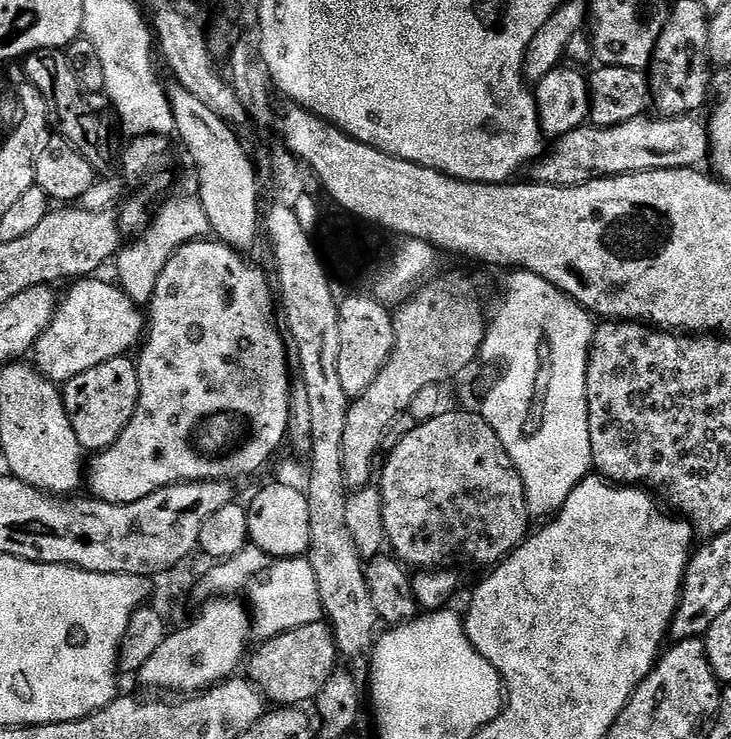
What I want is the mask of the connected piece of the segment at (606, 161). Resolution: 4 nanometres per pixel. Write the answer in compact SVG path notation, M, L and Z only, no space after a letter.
M645 114L618 126L579 128L559 137L553 143L556 145L553 148L551 145L546 154L531 165L531 179L538 184L565 188L603 180L606 176L629 176L635 172L657 172L663 168L696 168L710 156L710 128L700 118L696 114L659 118Z

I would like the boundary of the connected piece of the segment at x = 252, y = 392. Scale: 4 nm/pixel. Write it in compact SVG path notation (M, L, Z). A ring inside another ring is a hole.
M201 238L199 240L193 240L191 244L182 246L177 250L175 254L170 258L170 262L166 262L166 270L162 270L162 274L158 278L158 286L154 290L152 295L151 304L146 308L146 335L142 340L142 347L139 349L140 356L136 360L136 369L138 370L138 386L140 387L140 393L138 394L138 406L134 410L134 414L130 418L130 422L126 426L126 430L122 430L122 434L117 438L110 447L105 448L102 452L97 452L91 457L92 465L87 465L86 468L86 488L88 488L93 497L98 500L105 500L111 504L129 504L130 502L138 502L138 498L146 498L150 494L154 494L159 488L168 488L172 484L187 484L194 480L219 480L221 482L236 482L239 476L252 476L255 472L260 472L268 463L272 460L272 455L279 450L280 447L285 447L288 439L287 430L287 415L290 414L290 367L288 364L288 349L286 347L286 340L283 336L280 337L280 332L276 329L276 324L272 321L272 294L274 298L274 288L271 284L268 285L268 276L260 268L255 268L254 265L248 261L247 255L241 254L236 251L235 248L231 248L229 244L222 244L212 238Z

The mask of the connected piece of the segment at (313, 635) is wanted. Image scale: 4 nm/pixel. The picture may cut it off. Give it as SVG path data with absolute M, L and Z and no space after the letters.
M317 622L298 626L289 632L283 632L275 636L273 640L265 640L259 645L260 649L252 656L252 661L248 664L247 679L251 680L264 695L265 701L274 703L276 706L304 706L308 700L315 701L316 695L326 686L328 679L333 672L337 671L338 653L336 651L336 640L332 637L331 627L327 623Z

